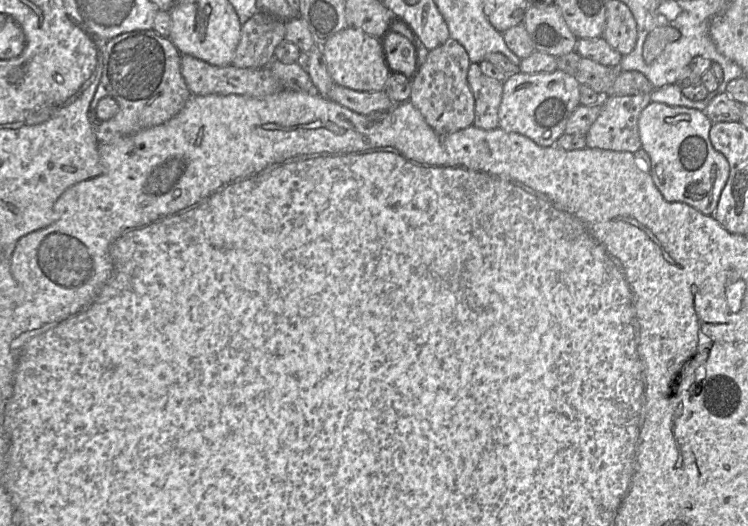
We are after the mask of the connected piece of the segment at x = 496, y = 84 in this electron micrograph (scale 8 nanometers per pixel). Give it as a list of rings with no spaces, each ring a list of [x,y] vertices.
[[[471,63],[468,68],[467,82],[474,98],[473,125],[483,130],[497,128],[503,81],[487,77],[481,72],[478,63]]]

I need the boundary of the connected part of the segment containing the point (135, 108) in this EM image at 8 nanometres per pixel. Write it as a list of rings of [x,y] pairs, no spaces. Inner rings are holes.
[[[153,29],[124,33],[104,42],[102,59],[102,76],[88,110],[88,119],[99,143],[110,143],[167,122],[183,109],[192,95],[181,73],[181,53],[168,37],[157,34]],[[106,97],[117,102],[118,110],[112,118],[102,120],[96,107],[100,99]]]

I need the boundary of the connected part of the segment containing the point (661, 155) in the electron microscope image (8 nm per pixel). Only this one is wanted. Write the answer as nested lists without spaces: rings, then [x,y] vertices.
[[[650,102],[638,117],[641,148],[651,161],[650,175],[668,202],[683,202],[704,215],[713,215],[729,177],[725,156],[715,150],[709,139],[712,122],[703,111]]]

